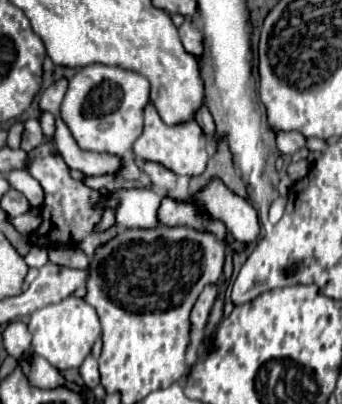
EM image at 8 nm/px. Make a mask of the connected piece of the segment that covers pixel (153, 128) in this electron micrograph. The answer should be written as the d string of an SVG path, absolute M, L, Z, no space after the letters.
M151 103L145 107L145 127L143 127L141 137L133 145L133 153L135 153L137 161L157 161L163 167L167 167L169 171L173 171L177 175L189 175L189 177L201 175L205 171L207 157L209 157L207 155L207 137L195 119L177 123L177 125L165 125L161 121L157 109Z

